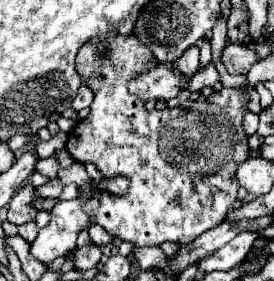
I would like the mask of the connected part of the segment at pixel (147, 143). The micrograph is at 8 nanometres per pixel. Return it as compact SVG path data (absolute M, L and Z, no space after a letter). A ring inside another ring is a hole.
M108 33L106 37L94 37L82 45L76 57L76 69L82 77L86 77L86 83L90 83L90 89L94 91L94 101L90 105L90 115L82 119L70 133L66 149L68 153L80 161L80 163L94 163L104 179L126 175L130 177L130 187L126 195L104 195L100 199L92 199L88 203L82 203L78 199L72 201L58 201L52 209L52 219L46 227L38 231L36 241L30 245L32 257L36 257L42 263L52 263L58 257L64 257L68 251L76 247L76 237L82 229L86 229L90 223L102 225L112 237L120 237L122 241L128 241L136 247L144 245L160 245L164 241L172 243L190 243L204 231L216 227L222 223L222 217L226 217L228 209L238 199L238 181L236 171L238 167L250 157L248 149L248 137L242 129L242 117L246 111L248 95L240 89L232 88L212 93L210 97L196 97L194 103L198 111L188 109L182 105L174 109L164 111L148 111L144 105L146 101L138 95L132 95L128 91L128 83L146 73L148 69L156 67L156 57L142 45L136 37L124 37L118 33ZM106 41L106 49L98 49L98 45Z

